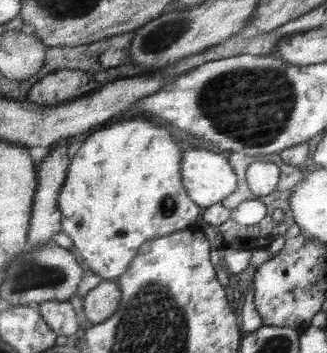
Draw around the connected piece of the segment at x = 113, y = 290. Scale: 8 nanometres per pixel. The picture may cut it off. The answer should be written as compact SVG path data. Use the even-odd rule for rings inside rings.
M103 280L85 297L85 313L87 319L95 326L104 323L110 317L118 305L120 305L121 291L114 280Z

